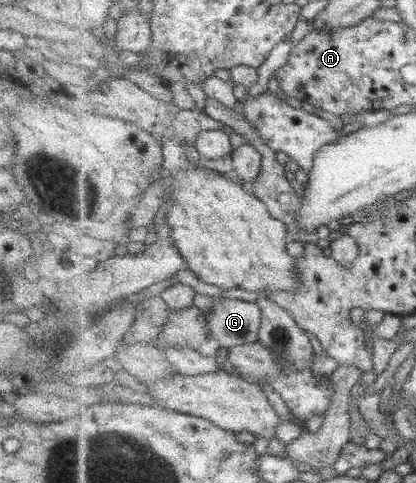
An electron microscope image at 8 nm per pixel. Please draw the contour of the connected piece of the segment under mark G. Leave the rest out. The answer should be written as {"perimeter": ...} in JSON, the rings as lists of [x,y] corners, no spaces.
{"perimeter":[[[215,299],[215,307],[204,312],[209,330],[220,345],[228,349],[257,342],[263,319],[261,307],[241,299]]]}

